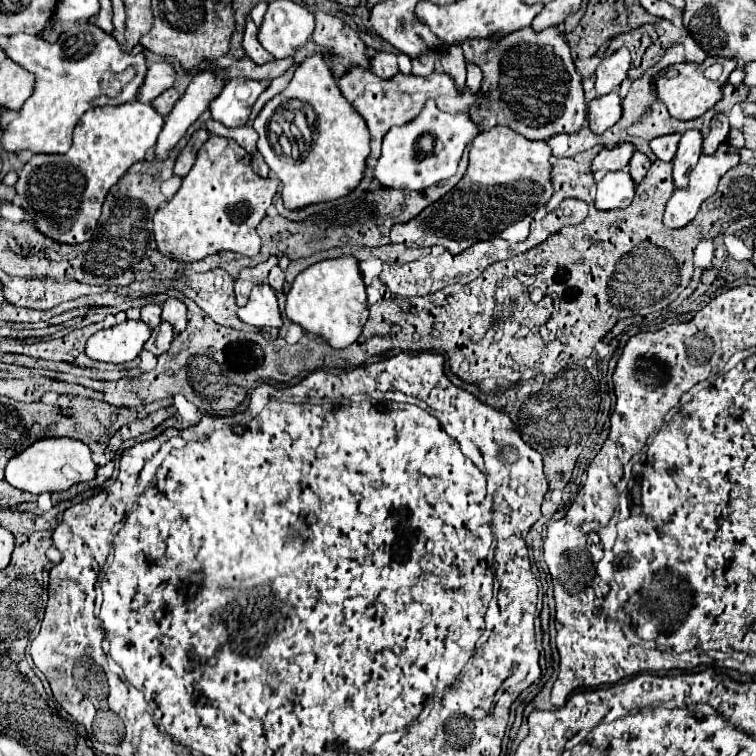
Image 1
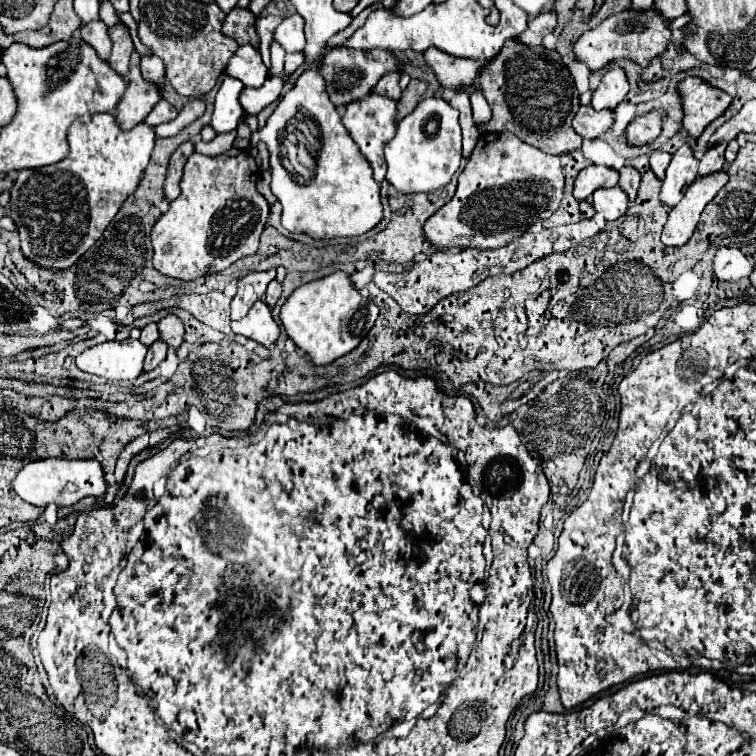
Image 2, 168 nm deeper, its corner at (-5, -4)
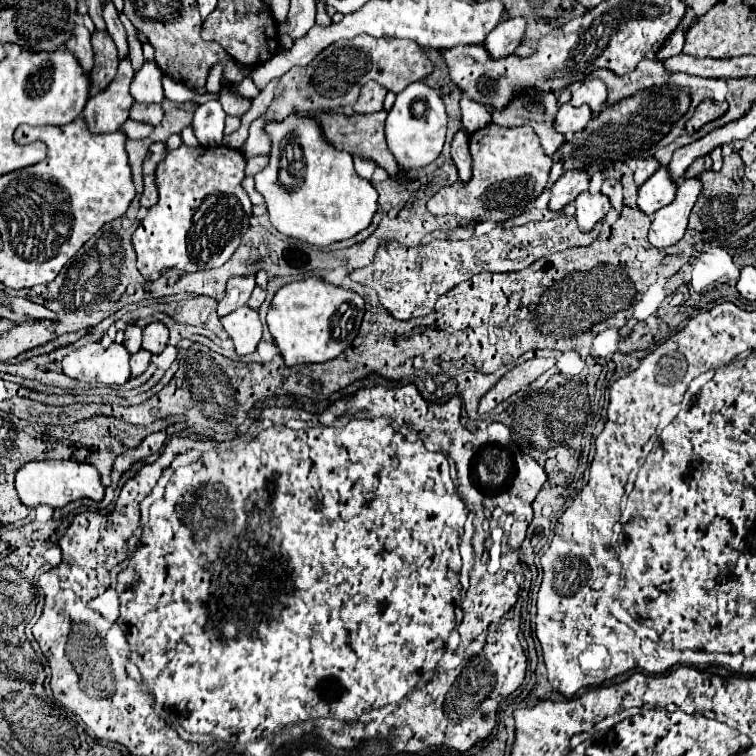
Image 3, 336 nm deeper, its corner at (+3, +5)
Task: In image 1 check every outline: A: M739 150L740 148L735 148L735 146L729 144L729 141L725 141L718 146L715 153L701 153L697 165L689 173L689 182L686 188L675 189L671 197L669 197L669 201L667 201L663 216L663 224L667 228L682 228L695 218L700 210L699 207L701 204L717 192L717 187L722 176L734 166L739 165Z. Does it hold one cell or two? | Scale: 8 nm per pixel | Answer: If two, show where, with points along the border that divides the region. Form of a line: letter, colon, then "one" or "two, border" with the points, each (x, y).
A: one

